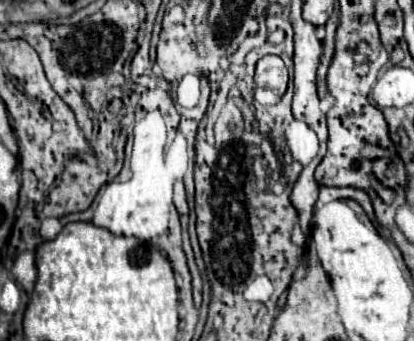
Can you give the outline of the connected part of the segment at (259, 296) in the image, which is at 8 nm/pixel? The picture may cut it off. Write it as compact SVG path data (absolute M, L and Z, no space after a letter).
M264 275L255 278L254 280L248 280L246 282L245 289L243 290L243 297L249 302L263 302L266 303L269 300L269 296L273 294L273 284L269 278L265 278Z

